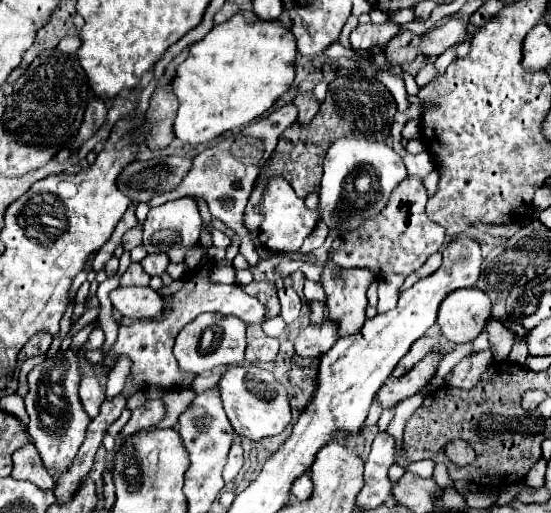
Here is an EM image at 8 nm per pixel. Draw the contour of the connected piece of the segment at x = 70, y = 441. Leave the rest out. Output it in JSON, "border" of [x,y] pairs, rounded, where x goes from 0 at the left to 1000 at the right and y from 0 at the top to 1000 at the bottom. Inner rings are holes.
{"border":[[[151,676],[107,680],[100,696],[82,700],[64,712],[53,739],[53,766],[45,774],[45,797],[53,809],[53,848],[64,860],[64,871],[85,906],[89,922],[107,934],[118,922],[118,910],[132,899],[140,871],[147,871],[154,856],[154,836],[165,813],[151,801],[143,782],[143,700],[151,692]]]}

